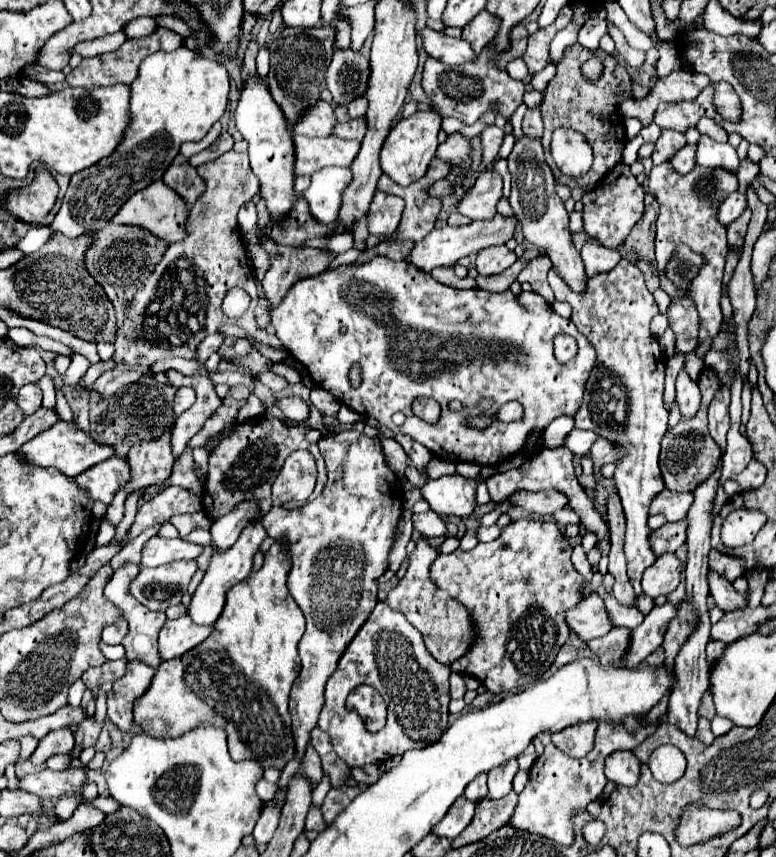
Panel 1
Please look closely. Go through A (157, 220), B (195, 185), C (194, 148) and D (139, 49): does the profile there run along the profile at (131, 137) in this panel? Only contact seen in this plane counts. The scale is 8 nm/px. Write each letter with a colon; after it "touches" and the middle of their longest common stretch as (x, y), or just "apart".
A: touches (132, 196)
B: touches (168, 166)
C: touches (199, 139)
D: touches (158, 51)

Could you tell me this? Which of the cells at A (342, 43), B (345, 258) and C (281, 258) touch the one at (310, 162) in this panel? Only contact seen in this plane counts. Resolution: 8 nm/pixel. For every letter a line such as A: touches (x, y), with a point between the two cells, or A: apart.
A: apart
B: apart
C: apart

